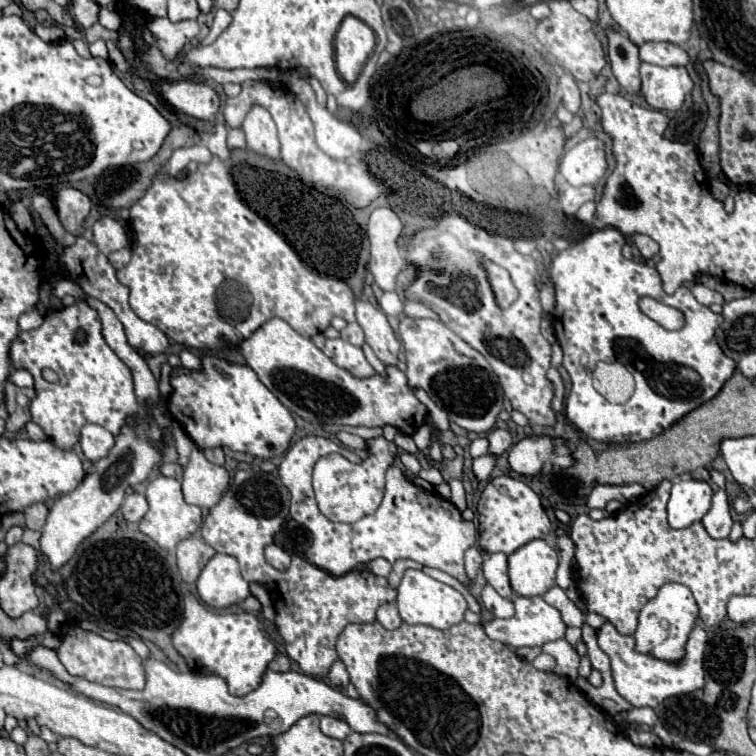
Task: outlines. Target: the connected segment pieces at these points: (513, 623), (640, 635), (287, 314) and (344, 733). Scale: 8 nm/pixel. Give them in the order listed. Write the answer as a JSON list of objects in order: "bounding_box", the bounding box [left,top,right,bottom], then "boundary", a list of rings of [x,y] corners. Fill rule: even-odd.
[{"bounding_box":[484,597,566,647],"boundary":[[[516,597],[512,599],[516,613],[510,619],[488,619],[484,623],[484,631],[490,639],[500,641],[504,645],[512,645],[512,647],[542,647],[548,641],[556,641],[562,639],[566,633],[566,625],[560,617],[560,611],[554,609],[552,605],[548,605],[542,597]]]},{"bounding_box":[634,583,698,661],"boundary":[[[666,583],[640,611],[638,629],[634,633],[636,649],[640,649],[640,653],[648,653],[666,661],[678,661],[684,655],[684,641],[688,641],[688,633],[692,631],[692,625],[696,625],[696,621],[698,605],[692,597],[692,591],[680,583]]]},{"bounding_box":[116,157,354,351],"boundary":[[[212,157],[212,161],[208,165],[198,165],[198,169],[184,177],[184,179],[176,179],[176,177],[168,177],[166,173],[166,167],[162,167],[158,171],[158,175],[152,179],[152,185],[150,189],[130,207],[130,225],[132,225],[132,233],[134,233],[134,243],[132,243],[132,261],[122,267],[116,277],[122,285],[126,285],[130,289],[130,307],[132,311],[156,325],[160,331],[164,331],[172,341],[188,347],[188,349],[200,349],[200,351],[222,351],[222,349],[236,349],[244,339],[248,339],[260,325],[264,325],[268,319],[272,317],[280,317],[284,319],[294,331],[298,331],[302,337],[308,337],[312,339],[314,335],[326,331],[326,327],[330,325],[332,317],[342,317],[346,321],[354,321],[354,293],[350,291],[350,287],[340,281],[340,279],[334,279],[334,277],[322,277],[318,275],[316,271],[312,271],[308,265],[302,263],[302,259],[294,253],[294,249],[264,221],[260,219],[244,201],[242,197],[238,195],[236,191],[236,185],[228,173],[228,167],[224,165],[224,161],[220,161],[218,157]],[[224,283],[224,293],[218,293],[218,289],[222,287]]]},{"bounding_box":[320,715,352,741],"boundary":[[[328,715],[320,717],[320,729],[322,729],[324,735],[334,737],[334,739],[340,739],[340,741],[344,741],[350,735],[350,731],[352,731],[344,721],[334,719],[334,717],[328,717]]]}]

